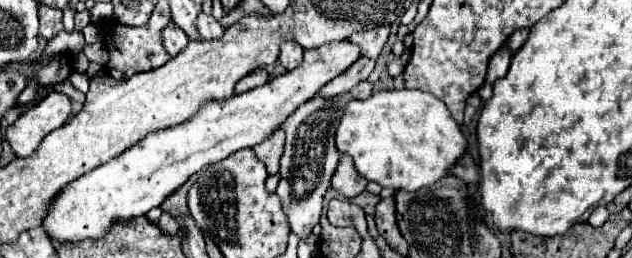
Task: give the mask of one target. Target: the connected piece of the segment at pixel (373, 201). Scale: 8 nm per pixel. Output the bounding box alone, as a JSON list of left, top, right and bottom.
[350,192,380,230]

